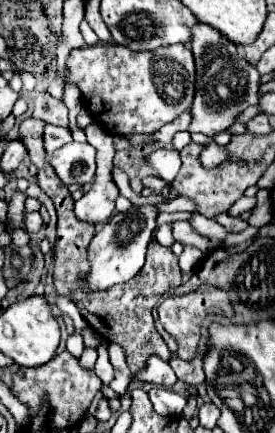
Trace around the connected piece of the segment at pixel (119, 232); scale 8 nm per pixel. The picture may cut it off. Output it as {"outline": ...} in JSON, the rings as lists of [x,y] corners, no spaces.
{"outline":[[[142,205],[132,207],[126,213],[116,213],[92,239],[88,247],[88,259],[92,265],[88,279],[88,287],[92,289],[106,289],[116,283],[126,283],[134,275],[140,273],[144,259],[146,259],[146,247],[152,241],[152,233],[156,229],[158,219],[158,207],[156,205]]]}

